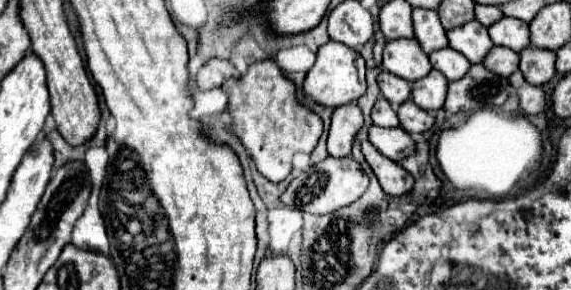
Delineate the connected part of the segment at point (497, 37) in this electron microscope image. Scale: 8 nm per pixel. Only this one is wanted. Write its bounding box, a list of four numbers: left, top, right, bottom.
[488,18,530,52]

